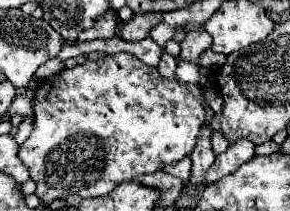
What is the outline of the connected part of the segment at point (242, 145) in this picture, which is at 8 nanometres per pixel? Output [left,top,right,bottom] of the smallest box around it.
[206,140,254,184]

